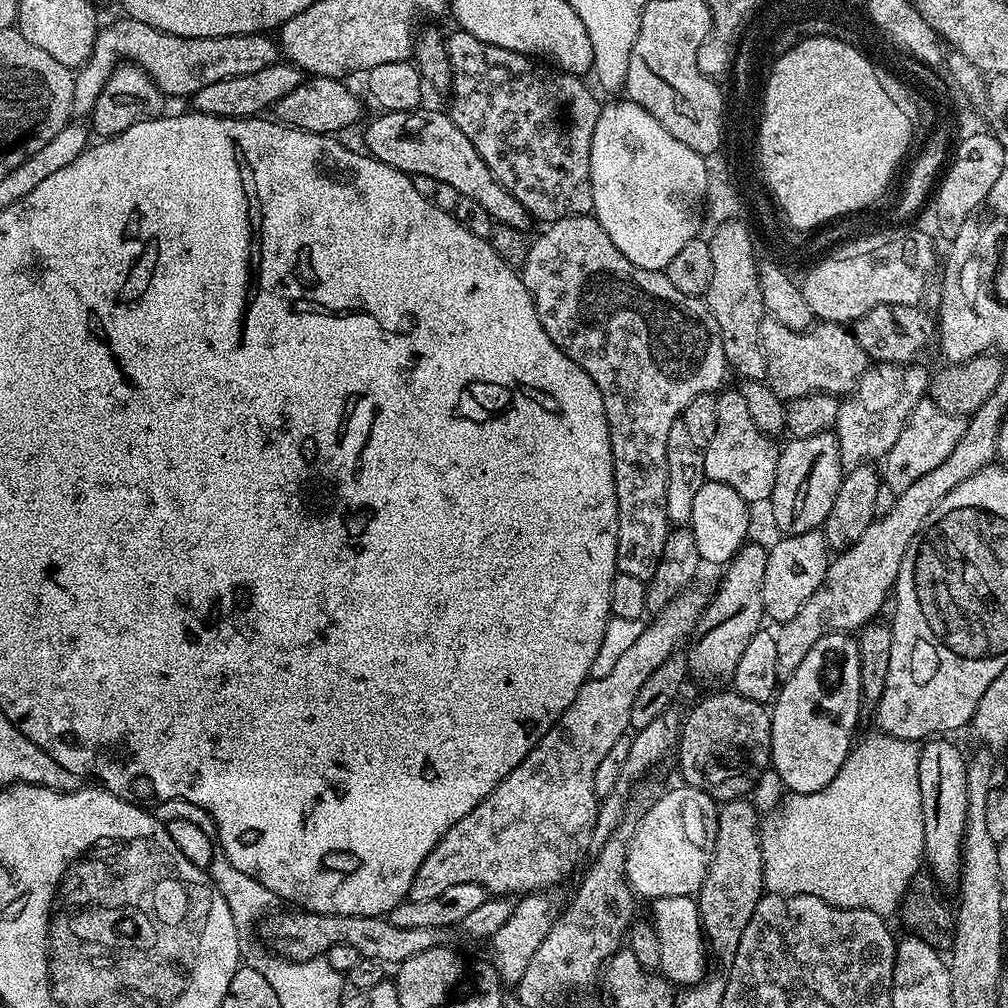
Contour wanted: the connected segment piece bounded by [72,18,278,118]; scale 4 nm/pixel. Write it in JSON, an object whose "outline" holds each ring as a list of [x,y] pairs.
{"outline":[[[131,18],[119,19],[105,28],[103,25],[97,31],[92,57],[75,73],[73,117],[84,118],[91,113],[94,102],[98,102],[98,94],[102,94],[113,70],[119,68],[124,61],[140,65],[165,97],[191,98],[198,90],[202,90],[202,86],[210,86],[210,82],[254,74],[258,70],[266,70],[266,66],[278,60],[277,41],[263,32],[252,32],[248,36],[190,38],[146,26],[146,22]]]}

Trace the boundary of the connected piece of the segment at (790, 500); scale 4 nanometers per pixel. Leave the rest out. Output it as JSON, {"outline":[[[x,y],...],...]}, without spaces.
{"outline":[[[835,431],[814,434],[810,438],[792,438],[778,452],[778,470],[774,478],[774,490],[770,507],[777,533],[797,536],[817,531],[823,525],[830,506],[834,506],[834,494],[842,479],[840,447]]]}

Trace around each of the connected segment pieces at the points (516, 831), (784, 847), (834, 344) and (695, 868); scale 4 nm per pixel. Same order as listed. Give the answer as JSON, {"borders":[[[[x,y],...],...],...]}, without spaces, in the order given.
{"borders":[[[[693,590],[681,592],[670,606],[651,617],[650,623],[642,630],[642,638],[618,658],[614,670],[597,680],[589,679],[583,684],[570,706],[556,720],[554,727],[545,734],[514,766],[514,770],[490,793],[466,818],[454,822],[450,830],[426,854],[426,862],[418,866],[418,874],[414,874],[414,882],[410,886],[407,899],[414,902],[426,902],[426,898],[434,898],[442,894],[450,886],[458,886],[458,882],[474,882],[484,888],[485,893],[498,896],[508,896],[512,892],[527,894],[541,890],[552,890],[555,884],[560,884],[576,868],[580,860],[580,839],[587,837],[596,821],[598,797],[594,790],[594,770],[598,770],[602,758],[614,747],[614,742],[622,738],[630,728],[630,706],[634,706],[634,698],[638,690],[642,690],[646,678],[662,666],[677,651],[676,648],[684,639],[687,641],[693,635],[696,622],[700,619],[706,603],[705,597],[700,597]]],[[[875,735],[853,747],[838,774],[822,790],[805,796],[797,792],[785,795],[780,809],[763,817],[760,846],[764,886],[771,895],[806,894],[839,908],[861,908],[885,918],[899,909],[908,884],[926,860],[918,774],[921,745],[897,736]]],[[[762,321],[762,350],[768,371],[766,383],[777,398],[785,402],[815,392],[843,397],[851,393],[860,375],[870,367],[870,359],[855,340],[855,334],[843,324],[820,322],[814,330],[795,332],[782,322]]],[[[679,786],[664,792],[644,812],[640,821],[635,821],[632,835],[628,841],[628,853],[626,854],[626,878],[633,893],[637,897],[645,896],[648,902],[658,898],[670,898],[671,896],[695,897],[700,891],[702,882],[708,873],[708,867],[714,854],[714,842],[716,841],[716,813],[717,801],[710,798],[697,788]]]]}

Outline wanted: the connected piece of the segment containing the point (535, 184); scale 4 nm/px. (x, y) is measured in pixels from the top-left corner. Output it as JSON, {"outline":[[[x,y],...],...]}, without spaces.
{"outline":[[[463,30],[449,35],[446,43],[452,67],[451,118],[458,130],[474,142],[482,162],[490,166],[496,181],[522,202],[533,221],[551,222],[567,216],[589,215],[592,212],[590,146],[594,142],[594,126],[598,126],[602,104],[584,85],[585,81],[554,68],[550,71],[547,65],[531,57],[492,46]]]}

